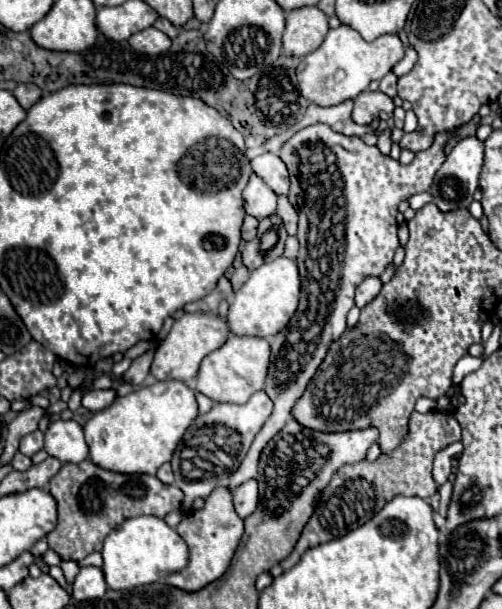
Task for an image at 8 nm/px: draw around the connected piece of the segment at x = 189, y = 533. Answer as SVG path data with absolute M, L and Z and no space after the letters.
M217 486L205 498L203 508L187 512L175 530L189 548L189 564L181 572L169 574L165 578L165 582L171 586L177 586L177 588L183 588L187 592L195 592L195 590L207 586L209 582L217 580L227 570L227 566L233 558L233 552L243 536L243 520L237 516L237 512L233 508L231 490L227 486Z

